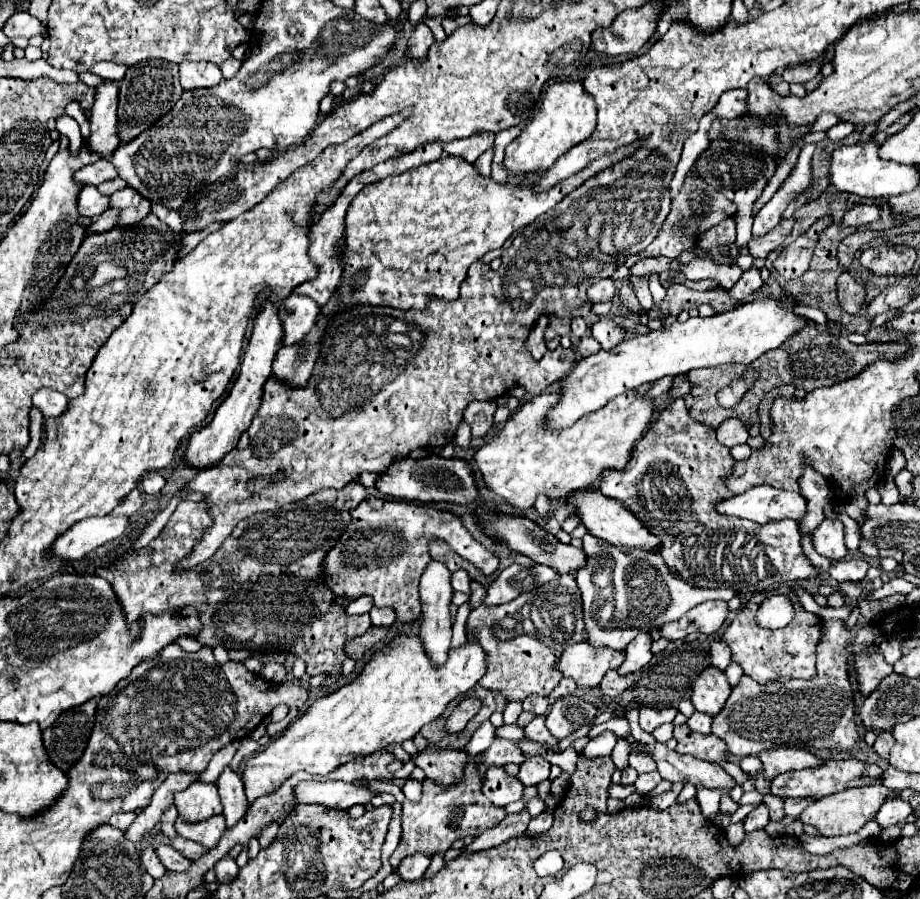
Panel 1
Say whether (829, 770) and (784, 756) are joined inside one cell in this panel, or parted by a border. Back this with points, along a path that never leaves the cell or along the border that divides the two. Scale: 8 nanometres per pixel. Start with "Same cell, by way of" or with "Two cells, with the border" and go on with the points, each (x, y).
Two cells, with the border (770, 793), (771, 780), (774, 777), (786, 773), (786, 771), (818, 766), (823, 763), (823, 760)

